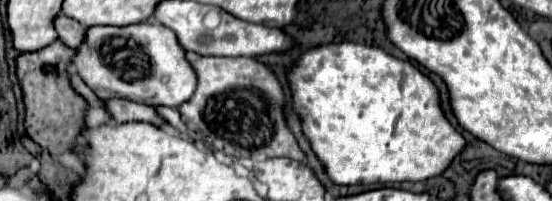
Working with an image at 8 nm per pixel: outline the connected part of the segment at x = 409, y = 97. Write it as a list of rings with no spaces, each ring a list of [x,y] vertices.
[[[352,42],[312,48],[290,68],[288,76],[304,132],[336,184],[422,182],[440,176],[466,148],[464,136],[448,122],[442,110],[438,86],[410,60],[394,58],[382,48]]]

